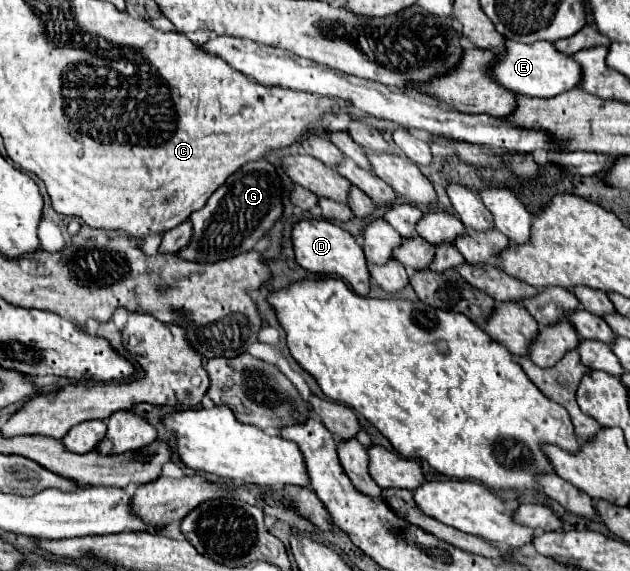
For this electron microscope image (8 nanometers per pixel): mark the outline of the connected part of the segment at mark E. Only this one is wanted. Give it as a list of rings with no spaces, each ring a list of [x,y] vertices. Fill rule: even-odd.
[[[505,40],[505,50],[497,54],[497,58],[487,68],[487,74],[501,84],[503,88],[525,94],[525,96],[539,96],[551,98],[561,92],[575,88],[581,82],[581,68],[571,56],[565,56],[555,50],[551,42],[535,42],[535,44],[521,44],[513,40]]]

